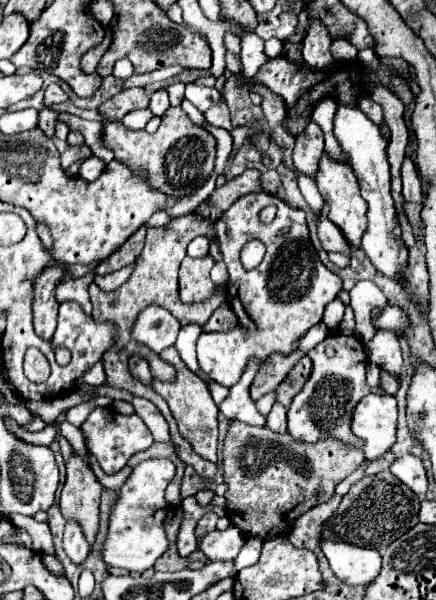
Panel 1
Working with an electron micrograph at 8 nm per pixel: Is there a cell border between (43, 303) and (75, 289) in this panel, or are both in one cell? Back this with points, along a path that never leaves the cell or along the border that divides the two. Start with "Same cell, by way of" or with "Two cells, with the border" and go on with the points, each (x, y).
Two cells, with the border (61, 303), (58, 302), (55, 297), (57, 287), (63, 282), (63, 279), (68, 279), (69, 277), (72, 277)

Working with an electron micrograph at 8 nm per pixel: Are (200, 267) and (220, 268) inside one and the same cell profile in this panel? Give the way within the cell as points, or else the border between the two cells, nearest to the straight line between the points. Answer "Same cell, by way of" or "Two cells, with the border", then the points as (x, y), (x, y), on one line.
Two cells, with the border (215, 263), (214, 267), (210, 272), (211, 280), (215, 284), (218, 284), (219, 286), (226, 286)

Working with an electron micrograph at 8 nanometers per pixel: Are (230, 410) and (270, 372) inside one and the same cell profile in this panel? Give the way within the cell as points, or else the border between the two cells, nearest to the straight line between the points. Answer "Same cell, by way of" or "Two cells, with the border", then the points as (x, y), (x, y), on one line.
Two cells, with the border (255, 401), (250, 396), (250, 386), (256, 374), (258, 374), (262, 362)

